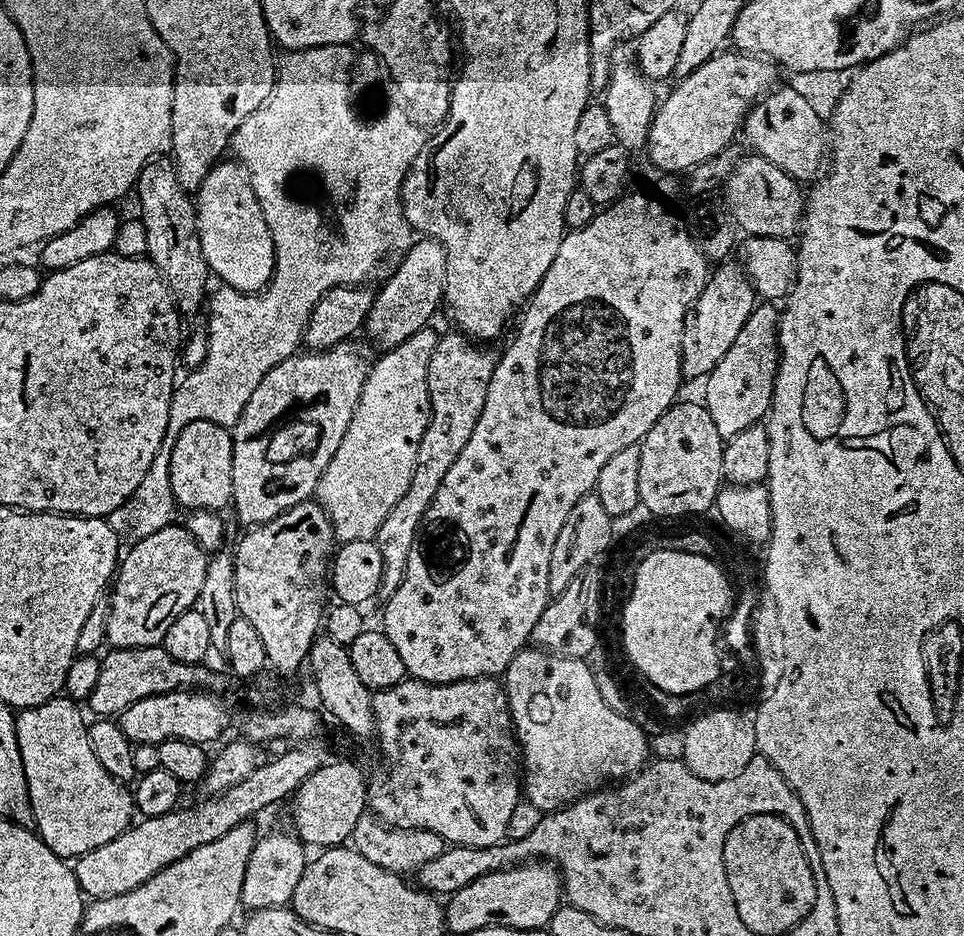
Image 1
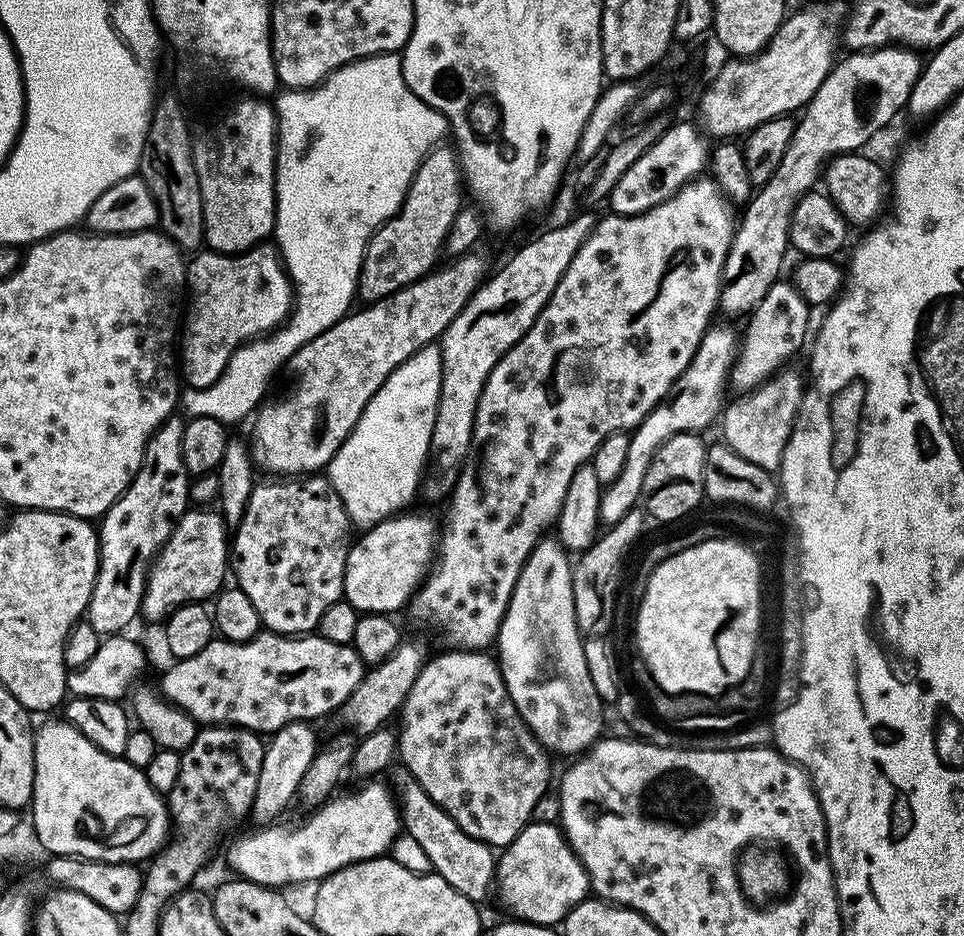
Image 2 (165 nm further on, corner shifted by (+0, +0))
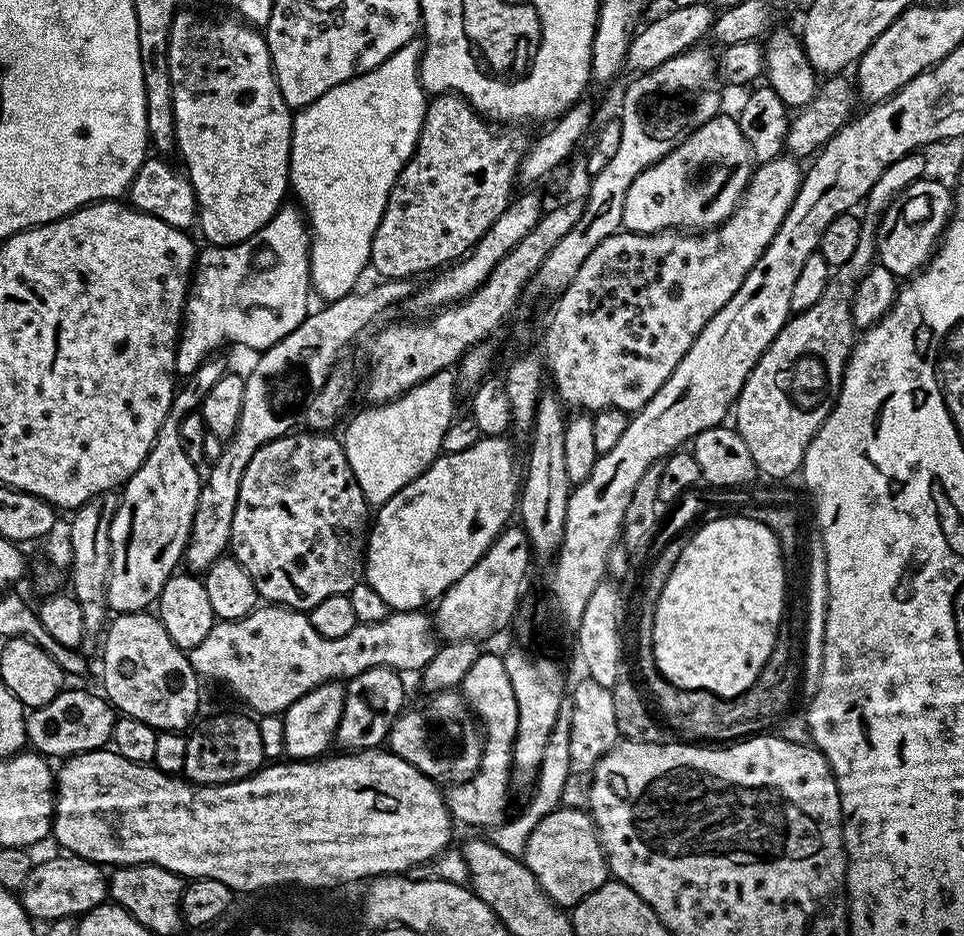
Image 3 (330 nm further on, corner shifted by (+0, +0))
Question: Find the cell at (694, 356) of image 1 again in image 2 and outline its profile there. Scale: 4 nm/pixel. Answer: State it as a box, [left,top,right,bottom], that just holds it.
[718,46,922,317]

